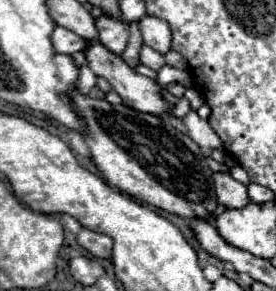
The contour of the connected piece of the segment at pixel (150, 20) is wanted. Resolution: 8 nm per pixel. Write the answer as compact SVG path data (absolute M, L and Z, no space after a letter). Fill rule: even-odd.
M145 16L141 22L141 34L143 34L143 42L147 46L151 46L153 50L167 54L171 50L171 30L169 24L161 18L155 16Z

